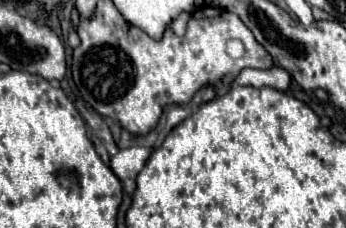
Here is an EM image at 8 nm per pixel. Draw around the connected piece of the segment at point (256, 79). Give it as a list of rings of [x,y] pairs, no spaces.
[[[272,67],[272,69],[244,69],[238,73],[236,83],[238,85],[252,85],[252,87],[274,87],[276,91],[286,91],[290,87],[290,73]]]

